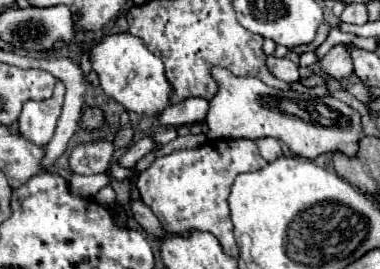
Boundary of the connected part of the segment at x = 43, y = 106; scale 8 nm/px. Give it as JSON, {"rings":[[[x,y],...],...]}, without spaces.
{"rings":[[[57,82],[53,98],[49,100],[29,100],[23,104],[23,112],[19,116],[19,132],[23,138],[31,140],[33,144],[45,146],[55,130],[55,124],[61,116],[65,86],[63,82]]]}

